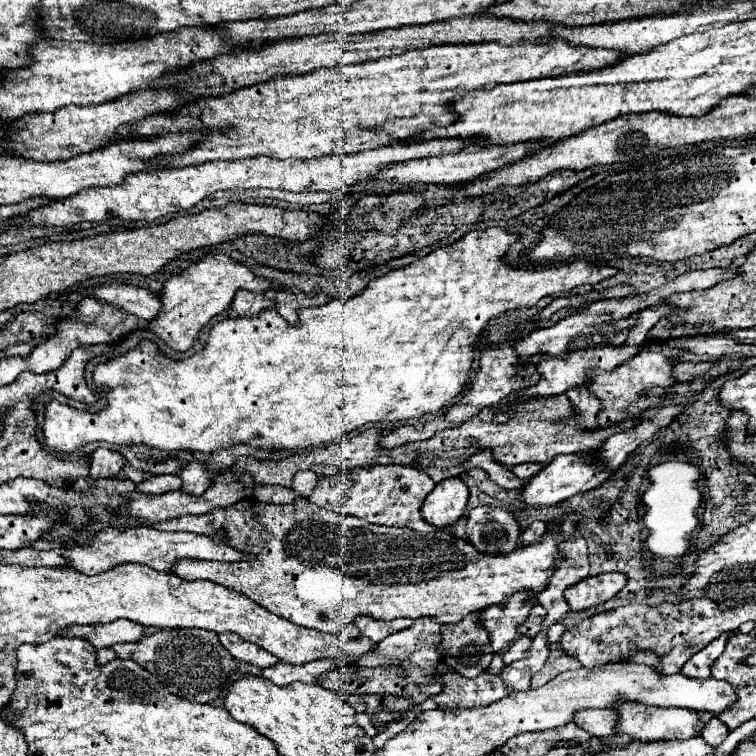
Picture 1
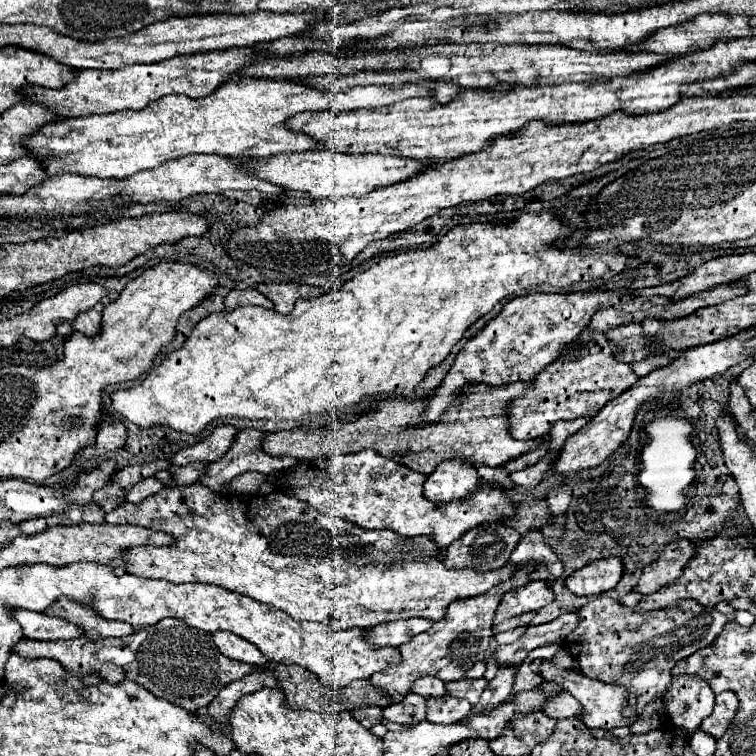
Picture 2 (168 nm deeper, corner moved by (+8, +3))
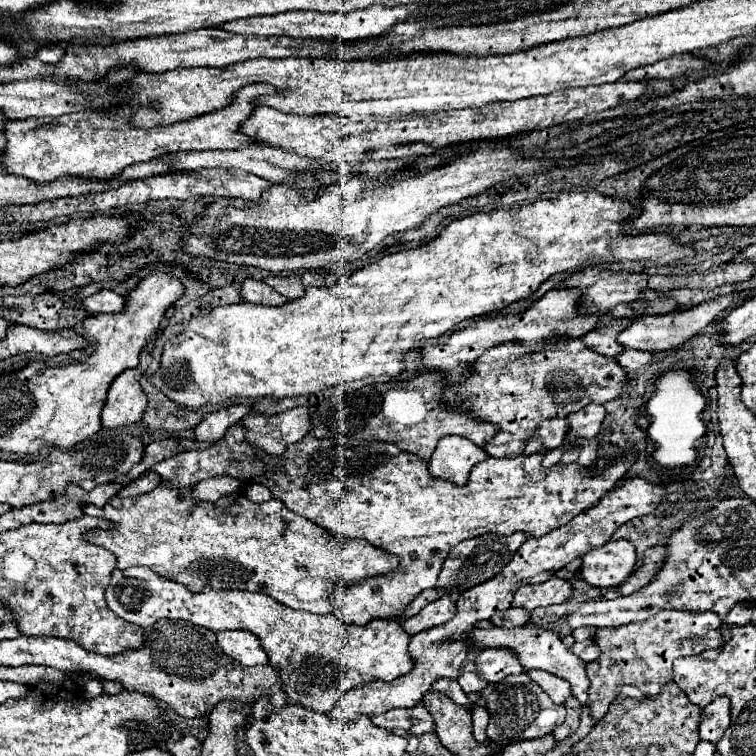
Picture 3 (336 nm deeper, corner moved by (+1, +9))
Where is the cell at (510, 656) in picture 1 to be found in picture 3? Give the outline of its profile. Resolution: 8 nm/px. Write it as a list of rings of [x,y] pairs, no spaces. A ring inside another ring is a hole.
[[[466,670],[460,672],[458,682],[466,690],[466,694],[470,694],[470,692],[482,692],[488,686],[488,682],[484,678],[480,678],[476,672],[466,672]]]

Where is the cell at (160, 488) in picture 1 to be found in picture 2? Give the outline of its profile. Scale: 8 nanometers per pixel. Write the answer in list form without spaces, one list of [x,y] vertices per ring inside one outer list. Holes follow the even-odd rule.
[[[145,478],[145,480],[141,480],[141,482],[137,482],[129,492],[127,492],[127,496],[125,496],[125,500],[127,502],[131,502],[131,504],[139,504],[141,500],[145,500],[147,496],[151,496],[151,494],[155,494],[155,492],[159,492],[163,488],[163,482],[159,482],[157,478]]]

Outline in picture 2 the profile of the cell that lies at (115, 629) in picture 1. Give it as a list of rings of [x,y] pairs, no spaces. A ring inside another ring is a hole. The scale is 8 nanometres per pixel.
[[[25,608],[13,612],[13,618],[21,624],[25,638],[31,640],[67,640],[83,636],[83,630],[61,618],[49,618],[41,612],[29,612]]]

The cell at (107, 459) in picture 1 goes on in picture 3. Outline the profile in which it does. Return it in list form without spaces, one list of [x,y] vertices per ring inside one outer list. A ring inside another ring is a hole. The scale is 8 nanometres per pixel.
[[[150,342],[142,356],[138,368],[122,372],[110,386],[106,394],[106,404],[102,410],[102,428],[120,428],[130,426],[142,420],[144,408],[146,408],[146,394],[142,392],[138,380],[146,372],[150,364],[150,352],[154,348],[154,342]]]

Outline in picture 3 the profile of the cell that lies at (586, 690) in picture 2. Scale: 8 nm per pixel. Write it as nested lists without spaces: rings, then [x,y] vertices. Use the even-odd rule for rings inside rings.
[[[536,628],[474,630],[472,634],[468,634],[468,640],[476,642],[476,646],[482,646],[482,648],[494,648],[494,646],[508,646],[508,648],[512,648],[518,654],[518,658],[520,658],[520,662],[522,662],[522,666],[526,670],[532,670],[532,668],[546,670],[546,672],[550,672],[550,674],[570,682],[572,692],[578,698],[578,702],[582,706],[588,706],[590,680],[588,680],[588,674],[586,674],[586,664],[580,658],[576,658],[568,648],[564,648],[564,644],[560,642],[560,638],[558,638],[558,634],[554,630],[536,630]]]

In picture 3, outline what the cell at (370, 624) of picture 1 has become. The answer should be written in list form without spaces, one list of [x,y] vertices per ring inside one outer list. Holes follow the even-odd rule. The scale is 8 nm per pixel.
[[[442,596],[442,598],[438,598],[436,602],[432,602],[432,604],[428,604],[426,608],[422,608],[416,616],[406,618],[404,624],[402,624],[402,628],[404,628],[404,632],[408,632],[410,636],[412,636],[412,634],[418,634],[418,632],[422,632],[422,630],[426,630],[426,628],[432,628],[432,626],[438,626],[438,624],[448,622],[448,612],[450,612],[450,610],[454,612],[454,606],[448,604],[448,596]]]

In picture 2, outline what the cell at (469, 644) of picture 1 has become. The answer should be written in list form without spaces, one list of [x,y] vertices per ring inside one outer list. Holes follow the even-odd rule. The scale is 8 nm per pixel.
[[[529,560],[523,568],[517,568],[517,572],[513,572],[513,578],[509,578],[505,584],[493,586],[489,592],[485,592],[481,596],[455,600],[453,604],[449,604],[443,620],[437,620],[427,632],[417,634],[417,636],[413,636],[413,640],[399,646],[401,662],[397,666],[391,666],[385,672],[373,674],[369,678],[369,682],[375,688],[383,690],[393,702],[401,702],[411,692],[413,682],[421,676],[435,676],[441,682],[453,682],[453,680],[463,678],[465,672],[475,662],[489,658],[489,642],[493,636],[493,632],[491,632],[493,616],[495,616],[495,610],[497,610],[503,594],[529,584],[529,574],[537,568],[537,564],[539,564],[537,560]]]

